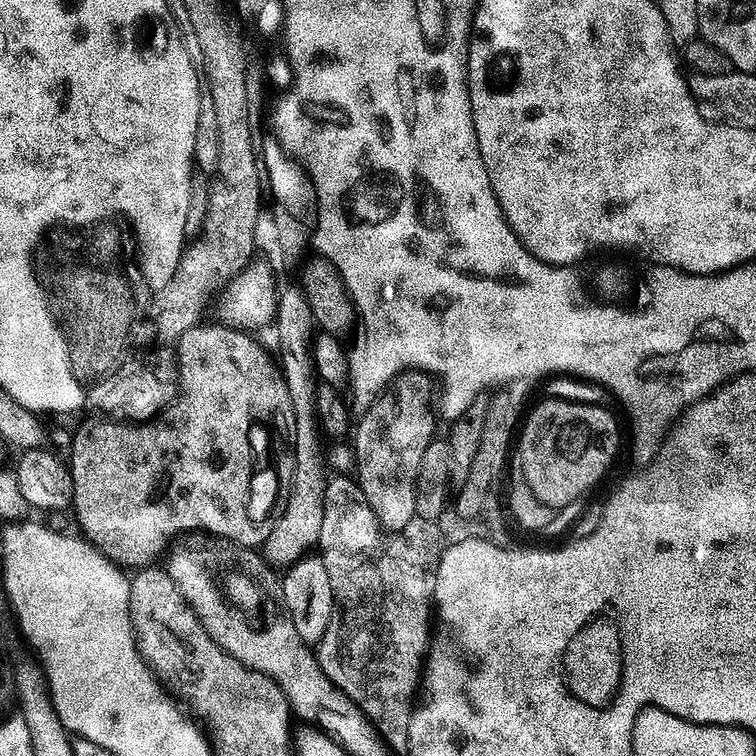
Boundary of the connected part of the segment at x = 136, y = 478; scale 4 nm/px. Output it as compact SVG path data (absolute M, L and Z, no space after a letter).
M200 322L186 330L176 342L176 364L180 367L176 399L151 421L129 426L116 422L112 440L104 440L103 419L92 418L70 436L72 502L80 519L79 531L99 548L103 556L125 570L155 565L169 547L171 536L199 530L204 534L232 540L243 548L259 549L265 529L250 518L248 495L254 471L254 453L247 438L253 424L252 396L261 395L268 371L268 352L247 331L216 322Z

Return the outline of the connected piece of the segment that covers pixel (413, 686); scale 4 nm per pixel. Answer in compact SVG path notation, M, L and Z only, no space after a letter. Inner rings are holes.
M333 475L324 495L322 534L319 555L330 577L334 611L323 639L315 649L316 660L326 678L354 697L360 709L379 729L389 748L404 754L408 750L408 736L414 696L422 684L424 662L430 651L430 625L434 620L436 595L436 567L440 561L439 523L419 518L405 526L402 534L385 534L374 510L365 502L359 484L351 475Z

